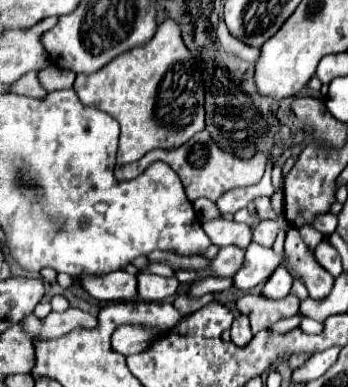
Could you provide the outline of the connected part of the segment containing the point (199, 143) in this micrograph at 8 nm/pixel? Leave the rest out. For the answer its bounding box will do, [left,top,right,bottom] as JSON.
[115,131,265,201]

